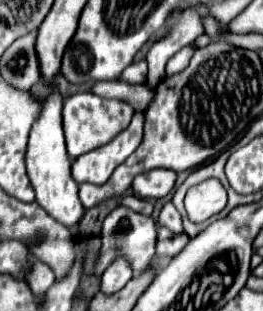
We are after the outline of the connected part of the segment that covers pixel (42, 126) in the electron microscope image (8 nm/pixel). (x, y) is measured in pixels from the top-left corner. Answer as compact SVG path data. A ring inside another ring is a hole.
M57 92L49 96L47 100L43 100L43 112L39 120L33 124L29 134L25 166L27 166L27 176L35 188L35 202L39 196L39 206L49 216L65 224L67 228L77 228L85 214L85 208L79 200L79 186L75 184L75 180L71 180L71 174L69 174L71 158L67 156L67 150L65 150L65 138L61 128L61 106L63 106L63 100Z

